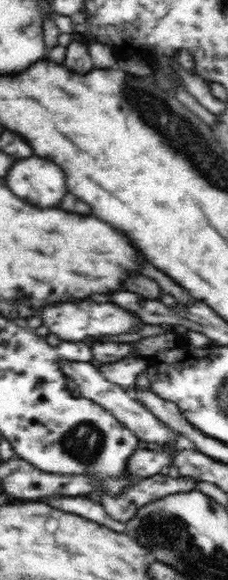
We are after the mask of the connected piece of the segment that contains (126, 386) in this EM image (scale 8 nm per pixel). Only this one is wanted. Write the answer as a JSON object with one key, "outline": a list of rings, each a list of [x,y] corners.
{"outline":[[[140,356],[124,357],[112,364],[101,364],[99,371],[106,380],[119,384],[124,391],[136,390],[137,378],[145,372],[145,362]]]}

